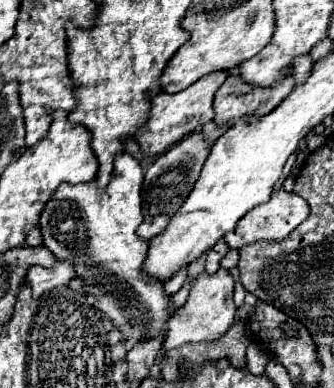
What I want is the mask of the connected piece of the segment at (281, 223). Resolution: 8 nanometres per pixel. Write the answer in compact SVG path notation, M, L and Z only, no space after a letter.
M275 189L275 193L271 195L269 203L263 203L261 207L255 207L253 211L249 211L249 215L245 215L245 219L241 219L241 223L237 223L237 227L227 233L223 239L231 249L241 249L243 245L255 243L259 239L267 239L267 241L281 241L285 239L299 223L303 223L309 215L309 205L305 199L301 199L295 193L287 193L285 189Z

